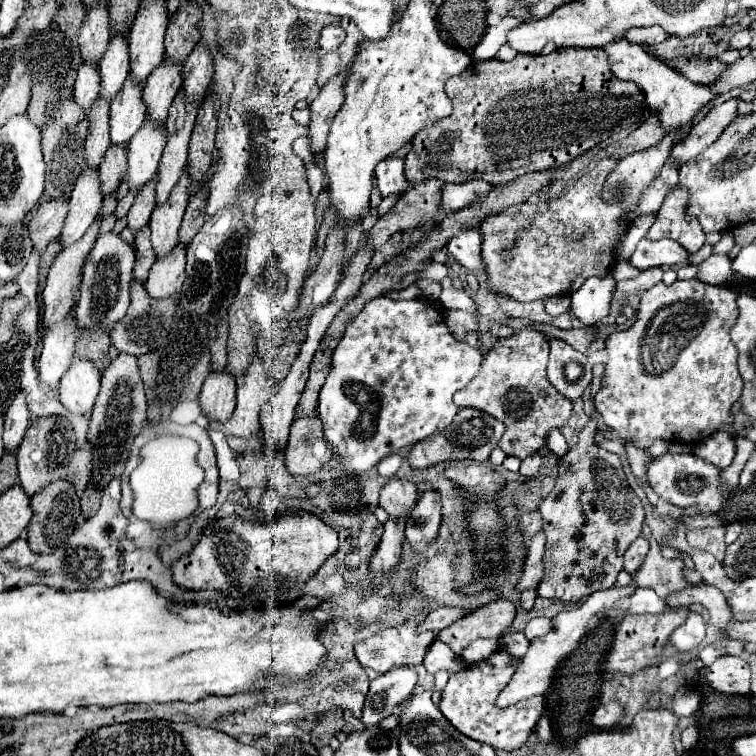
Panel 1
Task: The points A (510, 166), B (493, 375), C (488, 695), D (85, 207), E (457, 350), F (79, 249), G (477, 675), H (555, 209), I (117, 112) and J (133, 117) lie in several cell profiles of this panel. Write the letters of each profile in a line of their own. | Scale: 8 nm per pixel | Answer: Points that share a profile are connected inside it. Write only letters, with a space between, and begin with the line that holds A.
A
B
C G
D
E
F
H
I J

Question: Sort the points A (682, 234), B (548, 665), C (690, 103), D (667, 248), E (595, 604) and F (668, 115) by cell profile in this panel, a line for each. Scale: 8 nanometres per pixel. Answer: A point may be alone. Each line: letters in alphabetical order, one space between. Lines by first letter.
A
B E
C F
D

